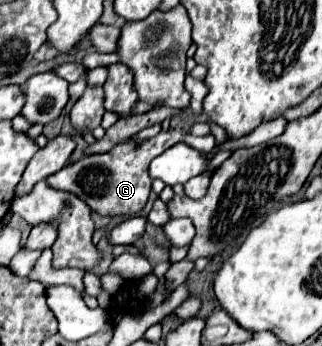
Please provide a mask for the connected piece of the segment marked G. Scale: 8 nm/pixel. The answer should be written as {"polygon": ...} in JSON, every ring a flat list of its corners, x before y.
{"polygon":[[170,128,168,132,160,132,158,136,148,138,148,140,136,140,136,138,124,140,118,146,114,146,110,152,84,156,78,162,64,166,54,176,48,176,46,182,56,190,76,194,90,206,92,212,98,212,100,216,110,216,110,218,136,216,138,212,142,212,142,208,148,202,148,196,152,190,148,166,158,154,162,154,164,150,168,150,170,146,174,146,178,142,186,142,188,146,192,146,196,150,210,152,210,150,202,148,202,140,182,140,184,134,186,132,182,132,180,128]]}

